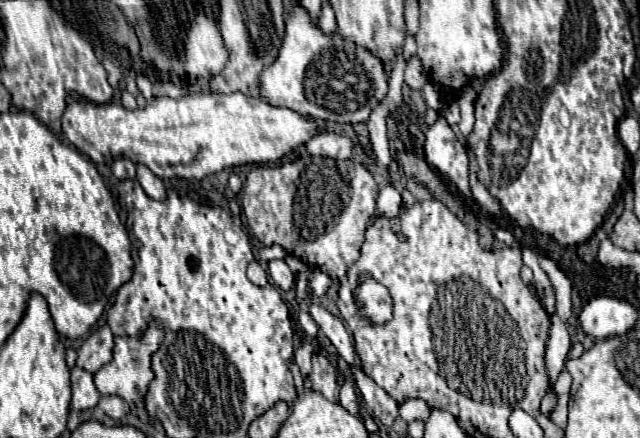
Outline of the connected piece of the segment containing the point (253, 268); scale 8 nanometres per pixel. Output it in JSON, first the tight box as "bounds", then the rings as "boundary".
{"bounds":[248,261,268,285],"boundary":[[[258,261],[248,263],[248,279],[250,279],[252,283],[256,283],[256,285],[266,285],[268,275],[266,275],[266,271],[260,267]]]}

